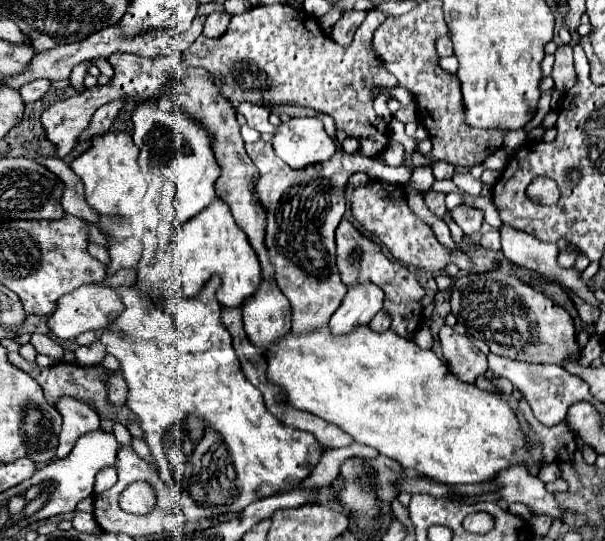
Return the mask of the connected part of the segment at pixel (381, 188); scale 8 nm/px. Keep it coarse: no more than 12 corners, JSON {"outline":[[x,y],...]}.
{"outline":[[355,186],[355,220],[405,266],[441,272],[453,250],[407,204],[405,186]]}

